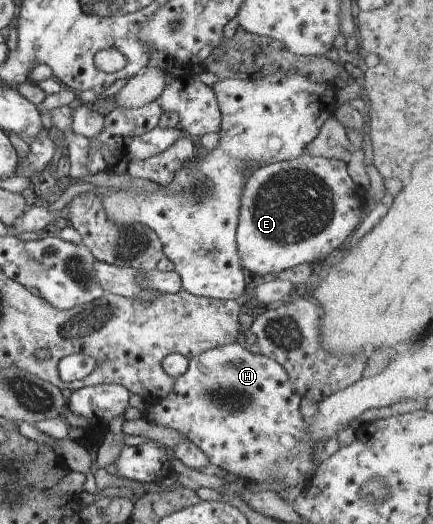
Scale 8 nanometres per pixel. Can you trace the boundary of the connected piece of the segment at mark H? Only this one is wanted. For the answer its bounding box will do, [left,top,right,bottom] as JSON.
[144,341,318,487]

